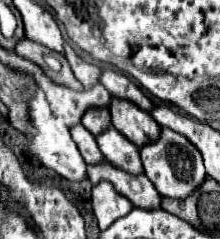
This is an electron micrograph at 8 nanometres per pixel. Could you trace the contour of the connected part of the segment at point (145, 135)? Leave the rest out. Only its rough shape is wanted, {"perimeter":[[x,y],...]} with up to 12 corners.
{"perimeter":[[114,99],[110,115],[136,147],[154,143],[160,125],[124,99]]}

